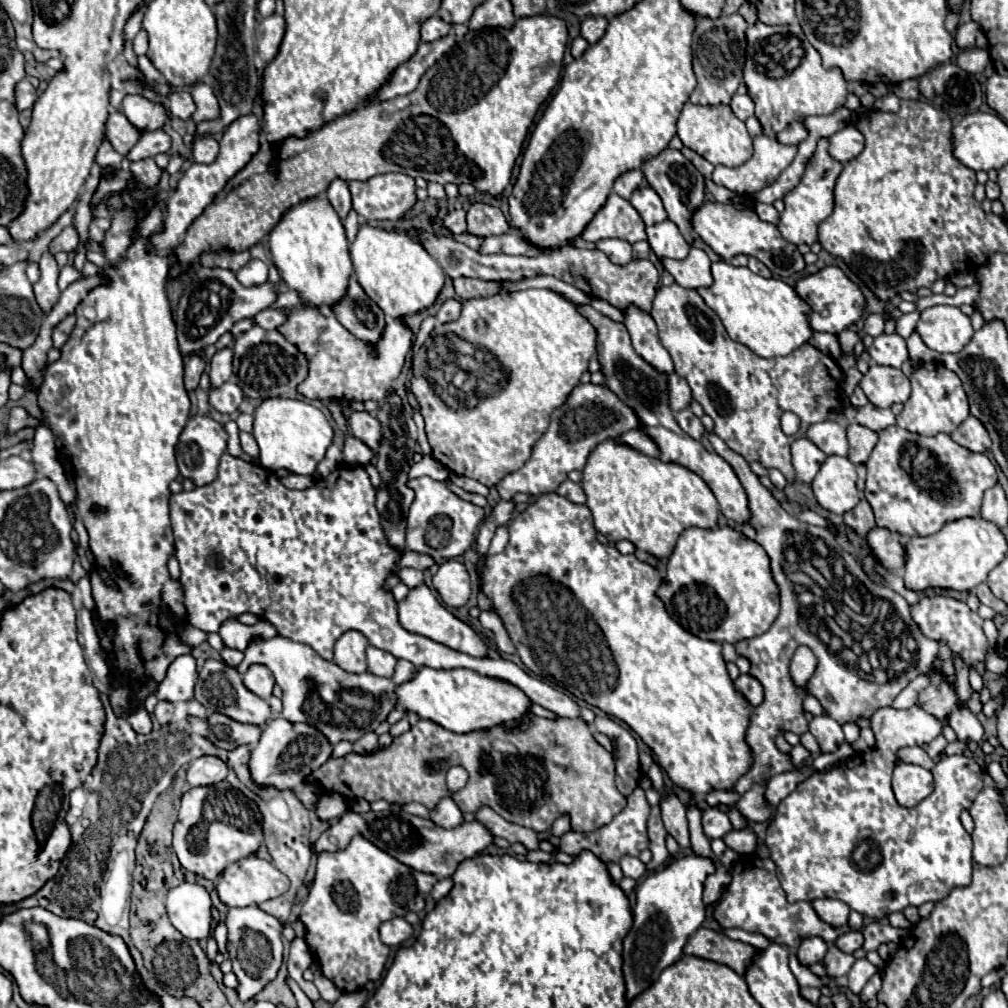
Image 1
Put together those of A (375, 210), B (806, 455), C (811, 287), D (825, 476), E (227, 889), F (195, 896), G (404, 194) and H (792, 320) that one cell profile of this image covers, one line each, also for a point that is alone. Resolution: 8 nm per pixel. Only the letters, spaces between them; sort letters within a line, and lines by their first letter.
A G
B
C
D
E
F
H

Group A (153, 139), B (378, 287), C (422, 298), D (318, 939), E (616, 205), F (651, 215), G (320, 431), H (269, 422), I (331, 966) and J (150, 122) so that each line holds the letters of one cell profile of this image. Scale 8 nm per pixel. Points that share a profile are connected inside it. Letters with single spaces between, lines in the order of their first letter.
A
B C
D I
E
F
G H
J

